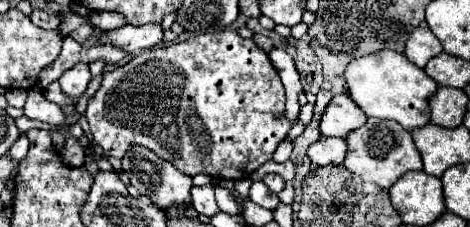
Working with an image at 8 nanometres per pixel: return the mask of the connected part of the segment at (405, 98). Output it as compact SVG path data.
M379 50L375 54L353 60L345 70L345 80L349 86L351 100L367 116L395 120L407 130L431 122L429 98L437 92L439 86L435 84L435 80L431 80L425 74L425 70L421 70L411 60L407 60L405 54L399 54L395 50Z

